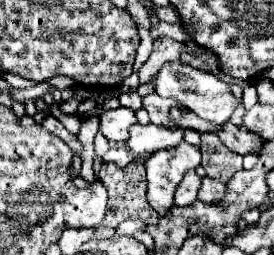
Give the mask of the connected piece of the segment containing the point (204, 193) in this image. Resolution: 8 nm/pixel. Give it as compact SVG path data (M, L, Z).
M205 177L201 187L199 187L199 197L197 199L203 201L203 203L217 203L225 195L227 195L227 185L225 183L217 183L217 181Z

